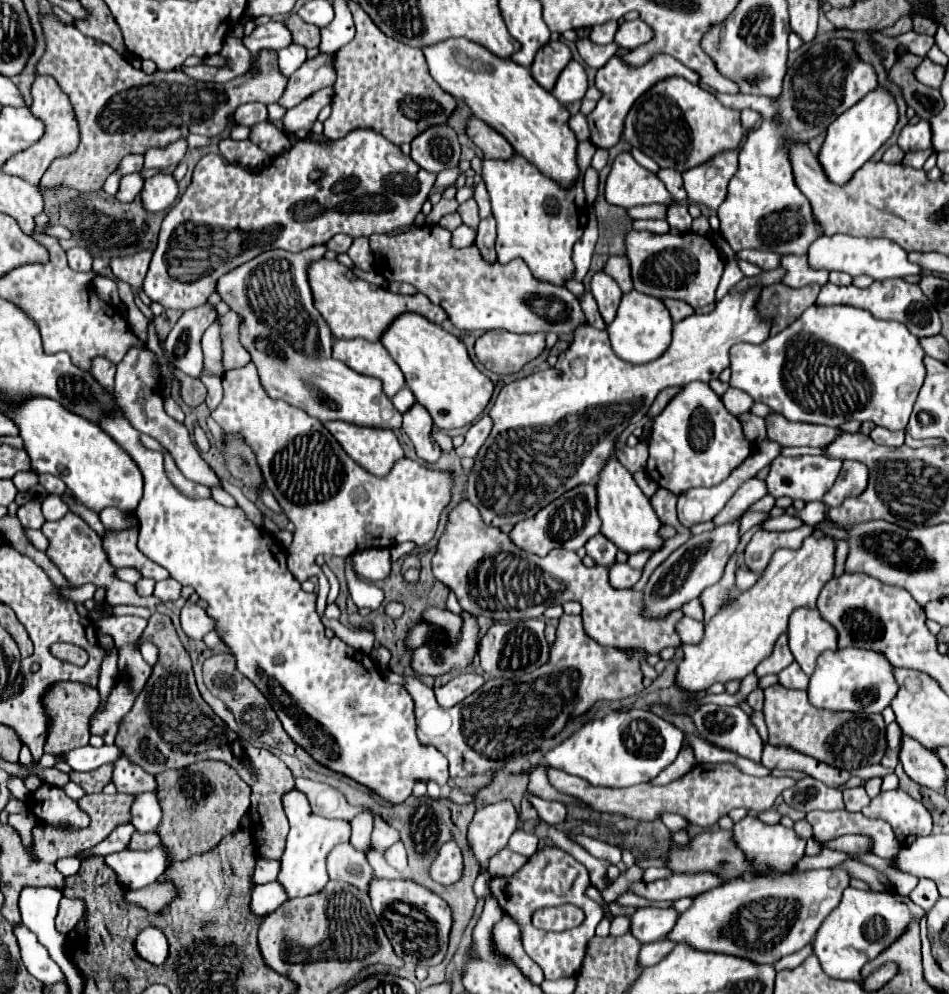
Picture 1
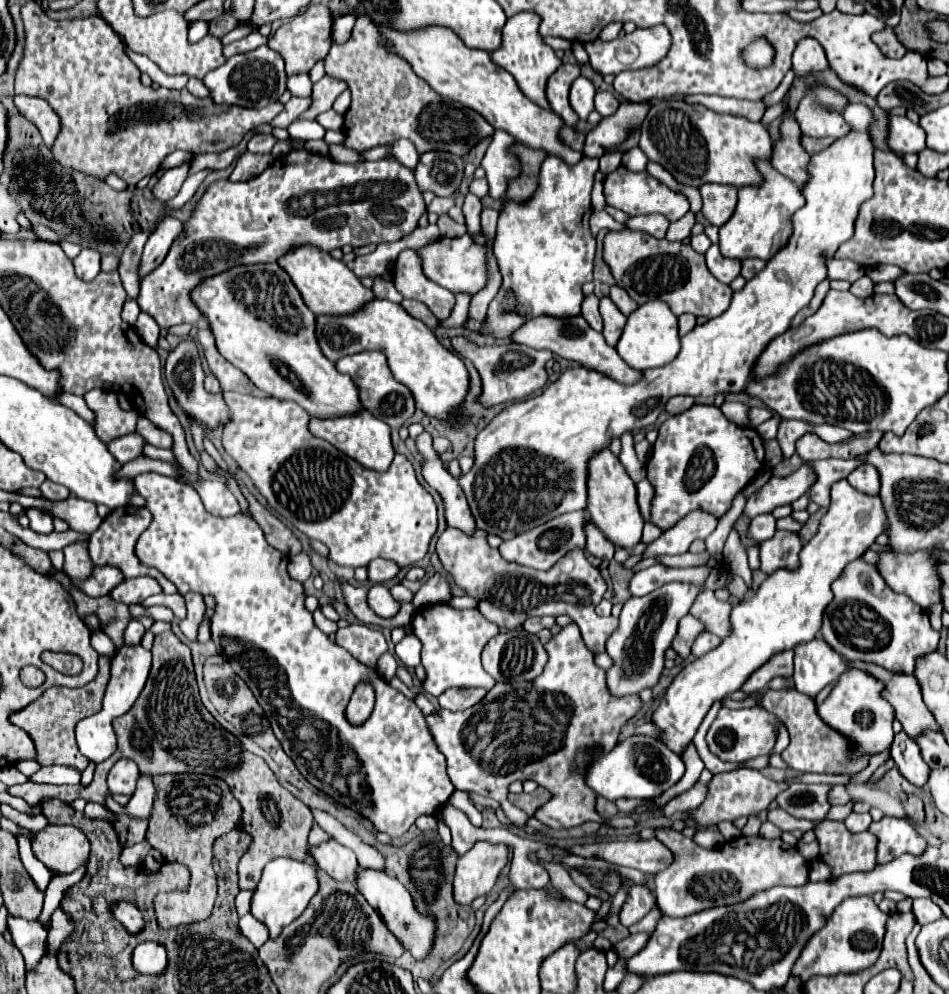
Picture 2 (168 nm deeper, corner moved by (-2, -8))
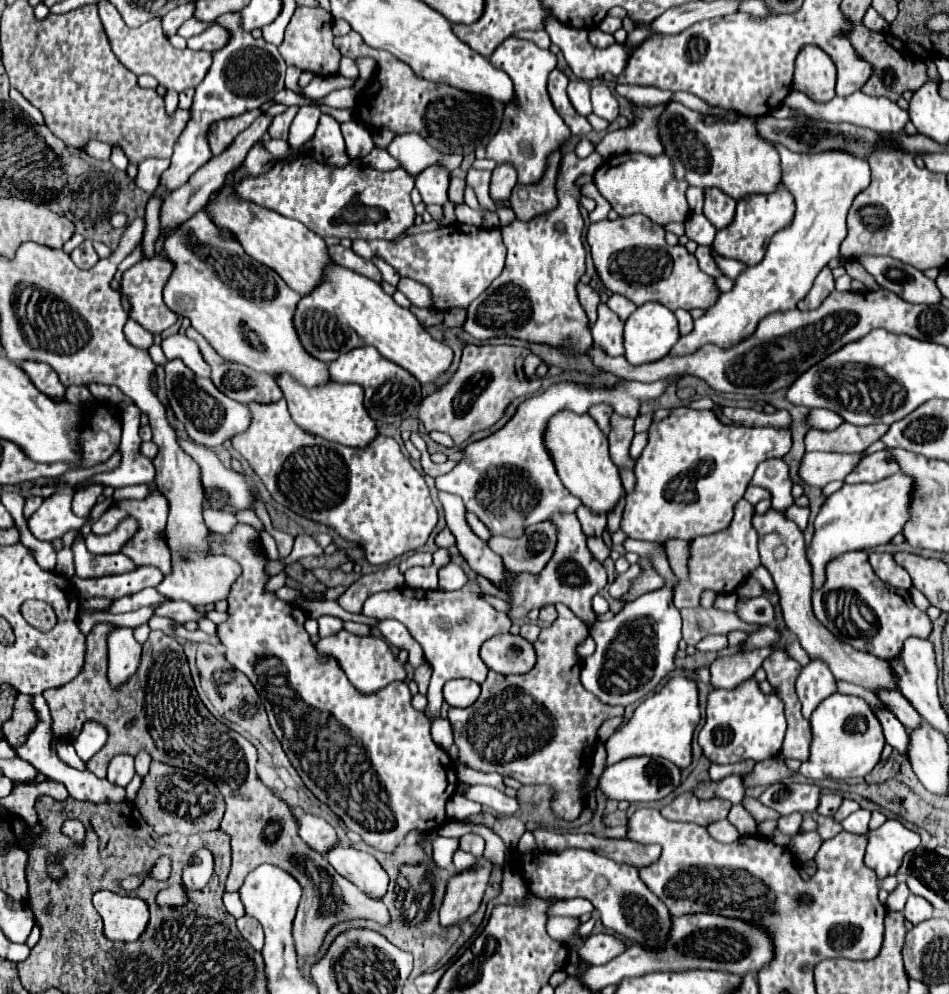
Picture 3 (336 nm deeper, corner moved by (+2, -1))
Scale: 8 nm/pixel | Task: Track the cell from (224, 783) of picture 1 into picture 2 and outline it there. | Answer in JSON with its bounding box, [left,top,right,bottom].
[146,774,240,928]

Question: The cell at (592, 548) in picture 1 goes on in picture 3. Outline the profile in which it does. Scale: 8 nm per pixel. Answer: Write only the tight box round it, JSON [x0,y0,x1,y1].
[576,505,606,537]

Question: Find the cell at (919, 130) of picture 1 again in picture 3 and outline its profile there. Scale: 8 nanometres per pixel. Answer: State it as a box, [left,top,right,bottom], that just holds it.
[783,90,908,133]

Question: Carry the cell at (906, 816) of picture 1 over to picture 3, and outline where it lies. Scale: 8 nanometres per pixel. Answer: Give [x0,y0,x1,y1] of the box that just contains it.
[864,819,920,879]

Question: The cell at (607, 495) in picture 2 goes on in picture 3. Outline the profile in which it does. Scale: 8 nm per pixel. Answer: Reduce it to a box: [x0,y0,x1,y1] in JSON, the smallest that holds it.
[546,411,626,515]

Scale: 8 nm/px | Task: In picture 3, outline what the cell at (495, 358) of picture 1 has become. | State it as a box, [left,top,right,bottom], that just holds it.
[418,345,540,445]

